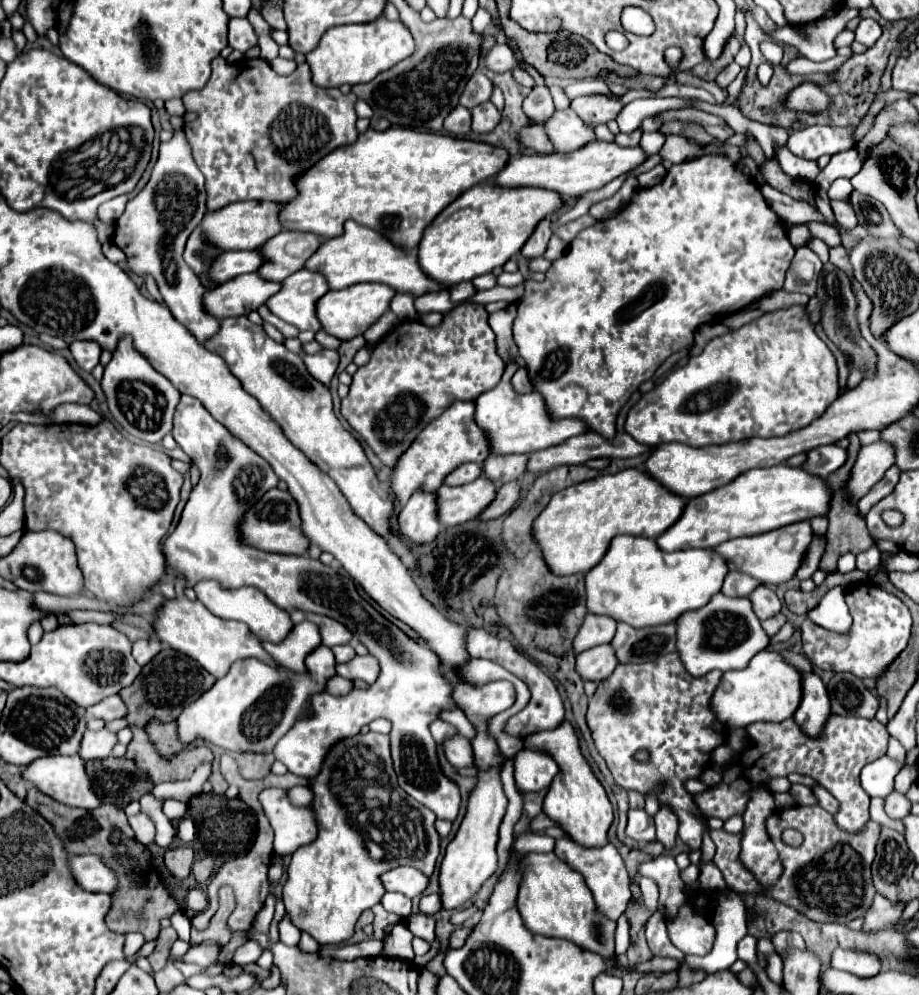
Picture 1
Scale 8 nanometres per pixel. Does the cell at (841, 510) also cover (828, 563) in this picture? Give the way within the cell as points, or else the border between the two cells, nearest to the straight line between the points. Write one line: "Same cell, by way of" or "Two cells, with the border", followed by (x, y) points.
Same cell, by way of (836, 537)

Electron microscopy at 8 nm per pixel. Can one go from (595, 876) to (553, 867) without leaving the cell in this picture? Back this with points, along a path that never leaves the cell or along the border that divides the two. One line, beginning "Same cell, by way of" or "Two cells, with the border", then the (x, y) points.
Two cells, with the border (553, 852), (553, 854), (556, 854), (556, 857), (565, 861), (572, 869), (575, 869), (584, 876), (586, 885), (590, 888), (596, 904)

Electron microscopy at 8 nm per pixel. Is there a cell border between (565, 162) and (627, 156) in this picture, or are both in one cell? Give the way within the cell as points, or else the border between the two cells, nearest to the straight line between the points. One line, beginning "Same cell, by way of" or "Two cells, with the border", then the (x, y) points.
Same cell, by way of (596, 155)

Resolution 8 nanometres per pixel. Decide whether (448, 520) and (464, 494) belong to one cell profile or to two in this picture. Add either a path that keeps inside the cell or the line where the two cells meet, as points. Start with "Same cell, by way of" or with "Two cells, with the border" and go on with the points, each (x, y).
Same cell, by way of (460, 502)

